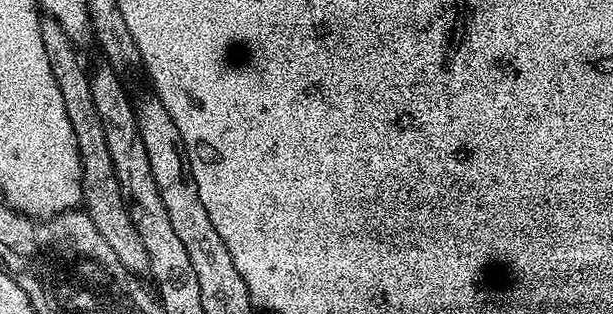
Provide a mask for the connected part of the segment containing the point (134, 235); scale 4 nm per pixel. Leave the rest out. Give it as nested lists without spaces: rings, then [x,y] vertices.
[[[44,16],[39,23],[41,43],[45,46],[45,55],[48,56],[49,67],[53,77],[57,79],[62,99],[65,102],[65,111],[73,126],[74,137],[77,139],[80,181],[83,191],[83,205],[85,211],[93,220],[97,231],[104,236],[109,247],[116,252],[117,257],[124,264],[125,269],[136,275],[145,275],[150,272],[149,255],[146,254],[145,243],[133,224],[129,215],[127,203],[120,189],[120,181],[116,177],[113,161],[109,156],[109,149],[105,142],[105,131],[102,130],[100,116],[93,104],[92,85],[88,70],[85,71],[77,52],[78,48],[71,41],[65,29],[52,17]]]

